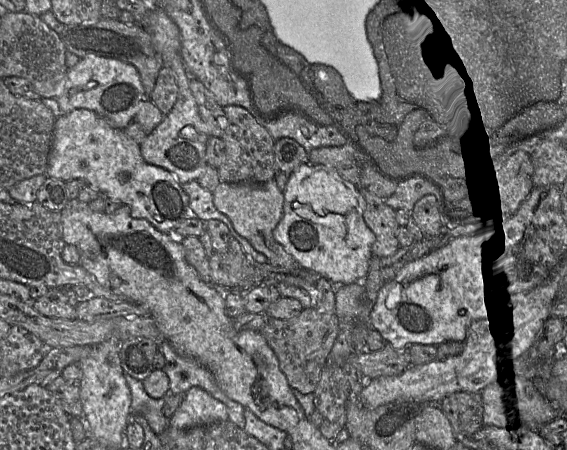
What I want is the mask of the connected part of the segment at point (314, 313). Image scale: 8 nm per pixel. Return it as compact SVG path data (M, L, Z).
M304 308L301 313L289 319L271 318L260 333L267 340L279 360L282 372L294 391L303 394L314 393L320 379L323 367L328 363L330 352L339 333L339 319L337 315L321 312L317 308Z

